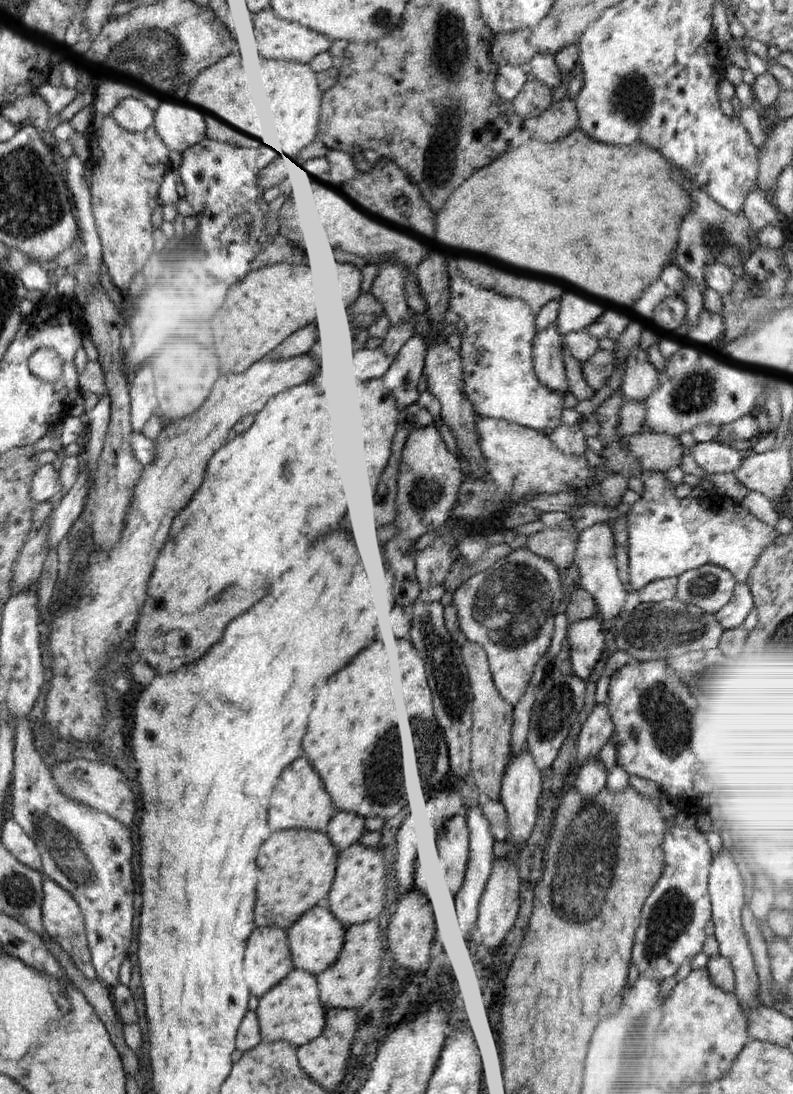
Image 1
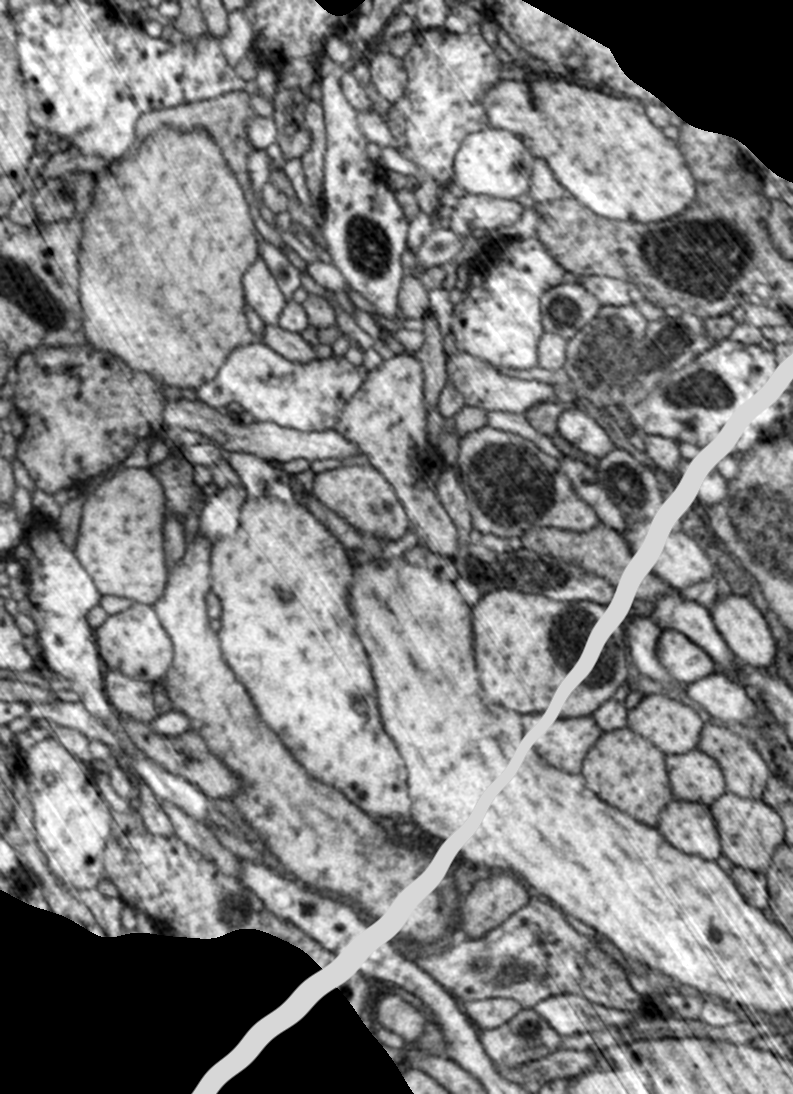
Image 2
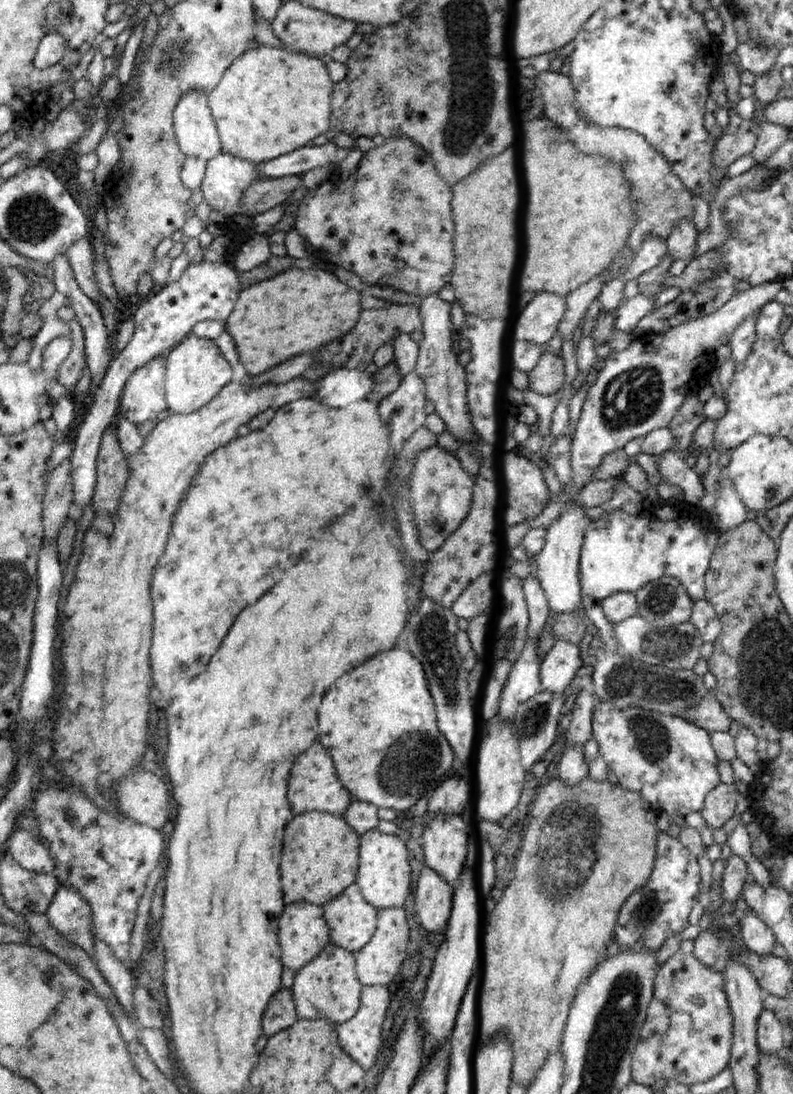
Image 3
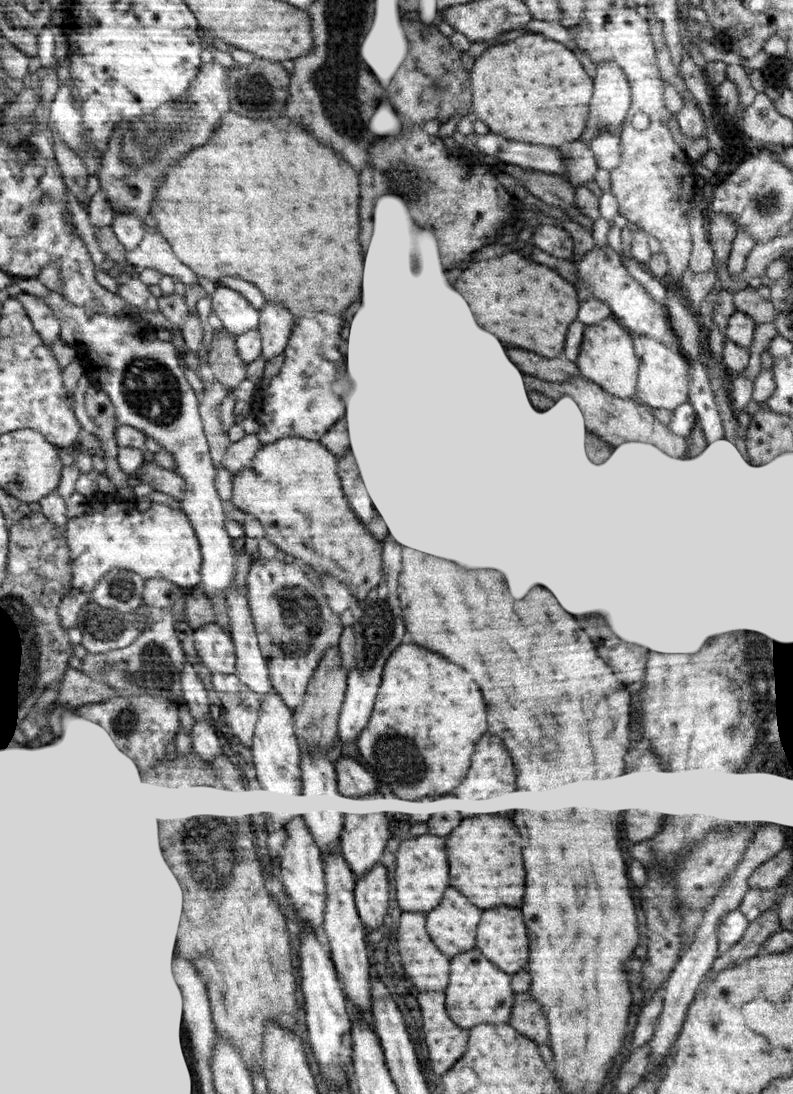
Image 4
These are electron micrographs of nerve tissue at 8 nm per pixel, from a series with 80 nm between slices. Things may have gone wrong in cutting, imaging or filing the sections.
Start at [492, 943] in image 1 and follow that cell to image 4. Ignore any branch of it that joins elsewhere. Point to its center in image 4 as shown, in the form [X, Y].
[301, 864]

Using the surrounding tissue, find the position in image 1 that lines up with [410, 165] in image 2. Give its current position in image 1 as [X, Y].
[786, 394]

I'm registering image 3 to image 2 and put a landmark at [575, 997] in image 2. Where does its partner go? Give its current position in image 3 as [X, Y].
[90, 911]

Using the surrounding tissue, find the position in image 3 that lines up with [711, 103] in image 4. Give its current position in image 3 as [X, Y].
[89, 122]

